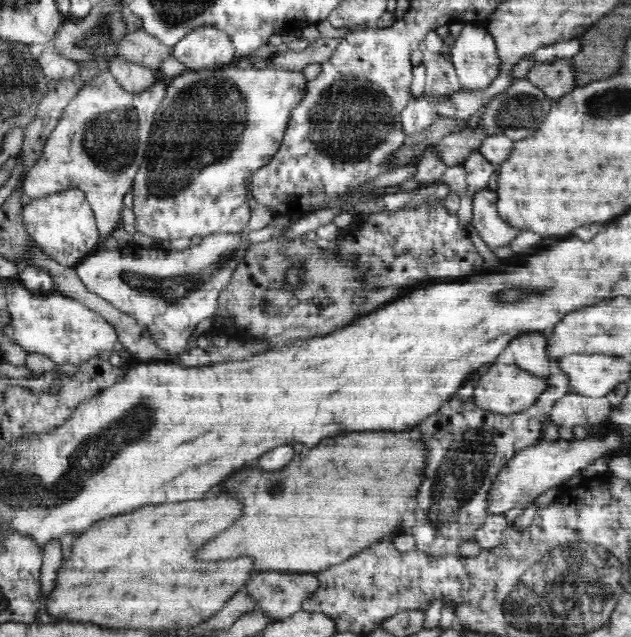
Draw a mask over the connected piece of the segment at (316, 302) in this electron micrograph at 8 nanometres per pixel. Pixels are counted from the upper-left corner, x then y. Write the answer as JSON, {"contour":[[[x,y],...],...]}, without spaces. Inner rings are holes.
{"contour":[[[305,235],[296,239],[280,236],[265,242],[248,246],[245,259],[237,263],[230,283],[222,289],[218,297],[219,319],[215,317],[217,333],[221,333],[223,315],[229,313],[235,317],[235,327],[239,335],[257,335],[257,337],[285,337],[278,339],[281,347],[287,339],[304,340],[309,337],[326,336],[336,332],[339,327],[351,324],[353,313],[363,303],[361,297],[353,297],[353,291],[359,291],[359,281],[353,281],[353,267],[335,261],[333,250],[319,249],[314,241]],[[287,271],[300,271],[299,283],[286,283]]]}

